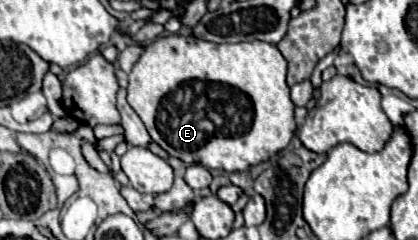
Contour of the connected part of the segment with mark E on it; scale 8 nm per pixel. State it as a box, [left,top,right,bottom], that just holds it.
[128,36,294,172]

